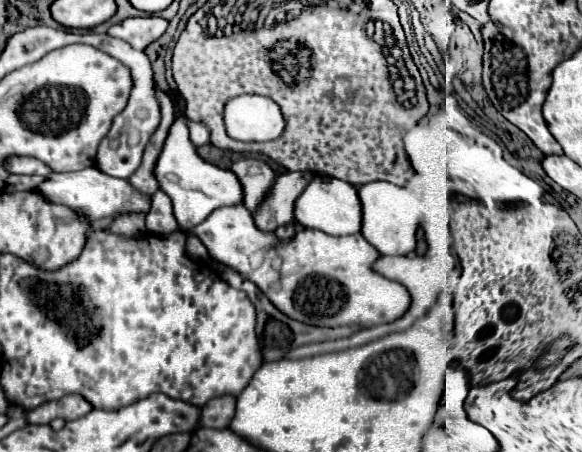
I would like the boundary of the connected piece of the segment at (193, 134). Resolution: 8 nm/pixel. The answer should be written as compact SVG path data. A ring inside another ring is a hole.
M188 121L188 129L190 140L195 147L202 147L202 145L208 143L208 139L210 139L210 131L208 131L208 127L206 127L204 123Z

